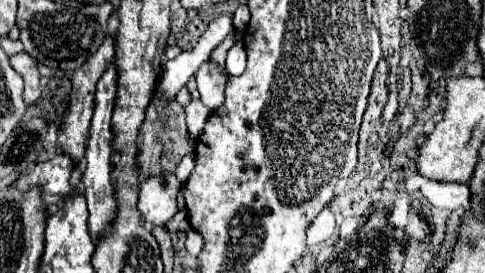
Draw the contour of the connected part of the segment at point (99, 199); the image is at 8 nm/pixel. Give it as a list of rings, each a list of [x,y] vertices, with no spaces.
[[[113,63],[107,65],[103,77],[97,83],[97,93],[95,93],[95,113],[91,121],[91,131],[89,131],[89,141],[85,147],[85,159],[87,159],[87,171],[83,175],[83,185],[85,185],[85,197],[87,197],[87,207],[89,207],[89,231],[93,241],[111,227],[113,217],[115,217],[115,189],[111,185],[111,169],[113,169],[113,131],[111,131],[111,115],[115,109],[115,81],[117,81],[117,69]]]

